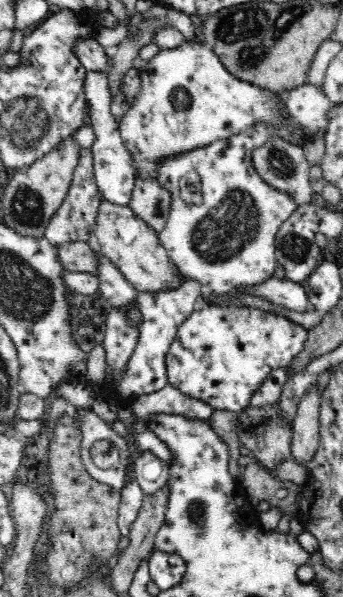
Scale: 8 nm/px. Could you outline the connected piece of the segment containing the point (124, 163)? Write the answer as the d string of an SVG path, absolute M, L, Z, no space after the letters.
M88 72L84 76L82 91L84 91L84 100L88 109L89 120L87 122L91 124L96 135L91 146L95 182L104 200L117 206L127 206L137 182L137 175L135 166L132 165L132 155L128 153L128 149L122 143L122 137L118 133L118 122L110 108L113 94L109 89L107 72Z

